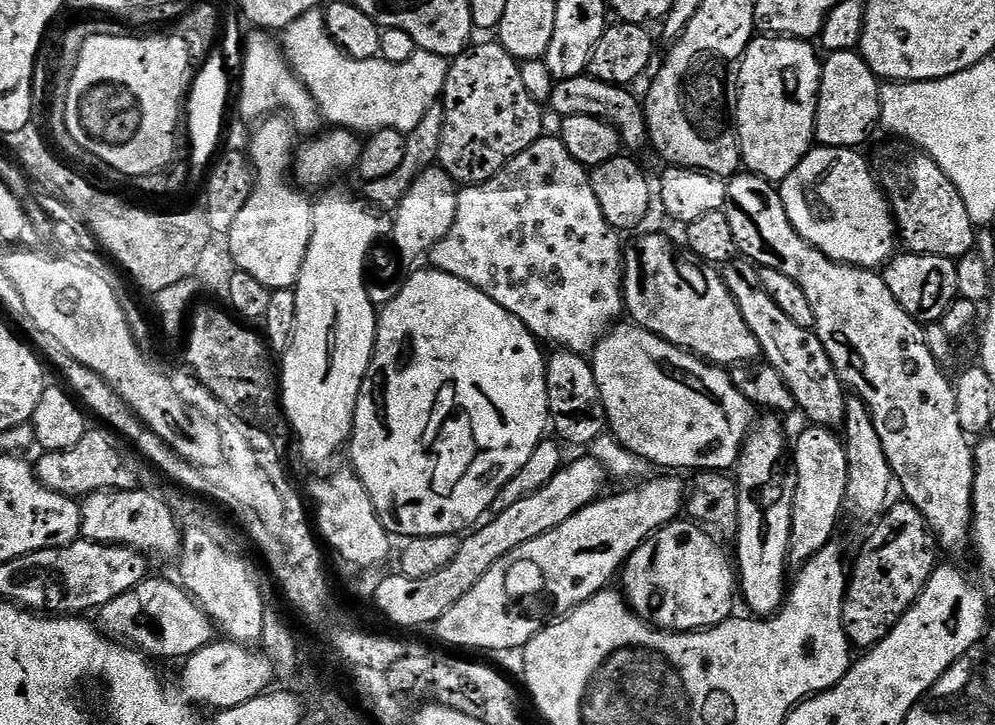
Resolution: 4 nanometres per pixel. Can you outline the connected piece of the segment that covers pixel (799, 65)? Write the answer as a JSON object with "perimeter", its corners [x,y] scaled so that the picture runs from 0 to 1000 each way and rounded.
{"perimeter":[[[764,47],[750,63],[748,76],[742,84],[744,117],[738,121],[738,164],[740,188],[744,193],[744,218],[755,241],[786,251],[818,203],[820,137],[824,128],[826,83],[820,79],[821,68],[816,65],[813,57],[799,55],[797,50]]]}

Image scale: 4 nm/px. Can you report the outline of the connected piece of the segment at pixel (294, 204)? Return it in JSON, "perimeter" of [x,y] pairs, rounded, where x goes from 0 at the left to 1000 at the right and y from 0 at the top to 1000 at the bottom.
{"perimeter":[[[285,157],[262,164],[254,177],[257,178],[253,182],[253,204],[261,210],[261,217],[255,221],[251,279],[243,284],[235,312],[227,321],[229,348],[240,374],[259,383],[259,389],[268,397],[296,399],[308,345],[312,339],[316,286],[315,277],[310,277],[311,272],[289,244],[293,230],[291,211],[298,203],[299,188]]]}

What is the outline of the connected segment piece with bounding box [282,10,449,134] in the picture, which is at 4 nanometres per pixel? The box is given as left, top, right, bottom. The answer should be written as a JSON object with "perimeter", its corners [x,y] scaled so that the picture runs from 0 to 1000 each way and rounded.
{"perimeter":[[[315,14],[304,19],[299,25],[295,25],[295,30],[291,30],[288,39],[284,40],[283,50],[285,50],[285,61],[283,55],[283,72],[287,79],[292,95],[296,99],[297,105],[306,114],[306,123],[316,135],[316,141],[322,148],[323,161],[327,167],[331,166],[331,172],[340,177],[349,177],[352,182],[359,185],[373,185],[380,179],[400,179],[401,182],[409,185],[412,179],[416,179],[416,174],[420,174],[420,168],[424,168],[425,160],[428,157],[428,152],[432,152],[432,146],[436,146],[446,131],[446,114],[450,106],[451,84],[445,77],[440,74],[432,74],[431,72],[423,72],[419,69],[412,80],[408,80],[408,86],[392,86],[385,80],[379,80],[377,83],[357,83],[352,80],[346,73],[344,68],[332,52],[330,46],[330,37],[326,29],[326,18],[322,14]]]}

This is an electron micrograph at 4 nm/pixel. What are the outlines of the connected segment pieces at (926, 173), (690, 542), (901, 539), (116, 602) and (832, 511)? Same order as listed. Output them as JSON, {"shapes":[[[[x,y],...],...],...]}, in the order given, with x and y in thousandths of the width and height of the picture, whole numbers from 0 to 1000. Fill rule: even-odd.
{"shapes":[[[[920,201],[901,204],[888,222],[882,226],[882,247],[892,272],[892,281],[896,286],[896,298],[901,302],[903,331],[912,346],[922,348],[925,353],[950,353],[956,359],[964,359],[972,348],[982,341],[982,310],[978,309],[975,295],[971,295],[971,279],[967,279],[967,268],[951,246],[947,229],[939,223],[929,210]]],[[[680,714],[668,728],[662,728],[637,759],[625,785],[625,817],[632,839],[655,865],[668,872],[707,872],[733,854],[737,848],[736,832],[742,828],[742,794],[733,763],[731,767],[724,754],[721,741],[690,714]]],[[[912,692],[897,694],[885,710],[884,716],[879,719],[876,735],[872,739],[872,746],[864,756],[864,763],[860,767],[860,779],[855,779],[854,799],[851,801],[851,810],[848,814],[848,872],[853,884],[861,895],[871,897],[886,886],[898,863],[915,841],[915,836],[927,819],[931,803],[935,803],[937,789],[943,781],[943,752],[941,741],[937,738],[933,728],[933,721],[927,714],[927,709],[920,698]]],[[[144,800],[135,808],[135,814],[127,814],[127,819],[106,833],[99,840],[98,850],[104,870],[110,879],[120,880],[137,898],[158,912],[184,912],[215,883],[215,862],[211,851],[180,804],[172,806],[169,800]]],[[[809,589],[809,596],[798,607],[798,698],[794,726],[792,777],[807,781],[826,753],[837,746],[840,720],[848,699],[852,669],[852,633],[848,608],[835,590]],[[800,623],[800,629],[799,629]]]]}

